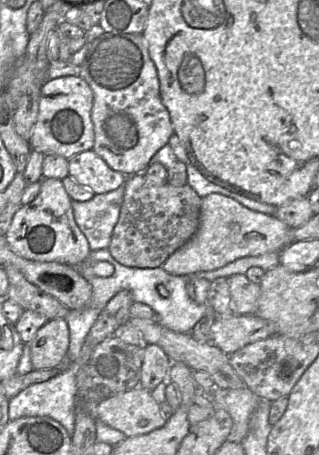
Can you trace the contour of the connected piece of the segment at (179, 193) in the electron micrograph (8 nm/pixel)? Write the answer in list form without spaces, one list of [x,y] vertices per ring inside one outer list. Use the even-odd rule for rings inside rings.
[[[144,173],[128,176],[119,218],[114,226],[108,250],[120,264],[137,268],[156,268],[188,242],[199,227],[202,198],[188,185],[157,186]]]

